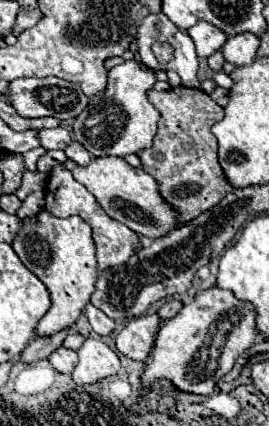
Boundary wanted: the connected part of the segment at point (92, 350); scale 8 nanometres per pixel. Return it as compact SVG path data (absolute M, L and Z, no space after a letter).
M87 338L83 346L77 350L79 364L73 370L73 380L77 386L99 382L107 376L119 372L119 356L101 340Z

